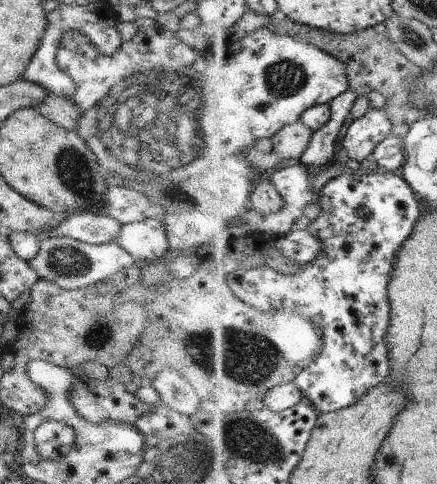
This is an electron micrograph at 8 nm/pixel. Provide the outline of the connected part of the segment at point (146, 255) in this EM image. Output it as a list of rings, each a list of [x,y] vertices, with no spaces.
[[[162,218],[122,225],[117,243],[142,266],[162,261],[170,248]]]

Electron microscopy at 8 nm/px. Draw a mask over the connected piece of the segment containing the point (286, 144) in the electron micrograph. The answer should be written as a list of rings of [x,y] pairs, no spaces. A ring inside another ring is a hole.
[[[303,120],[283,128],[274,138],[274,151],[282,159],[298,159],[306,154],[314,131]]]

